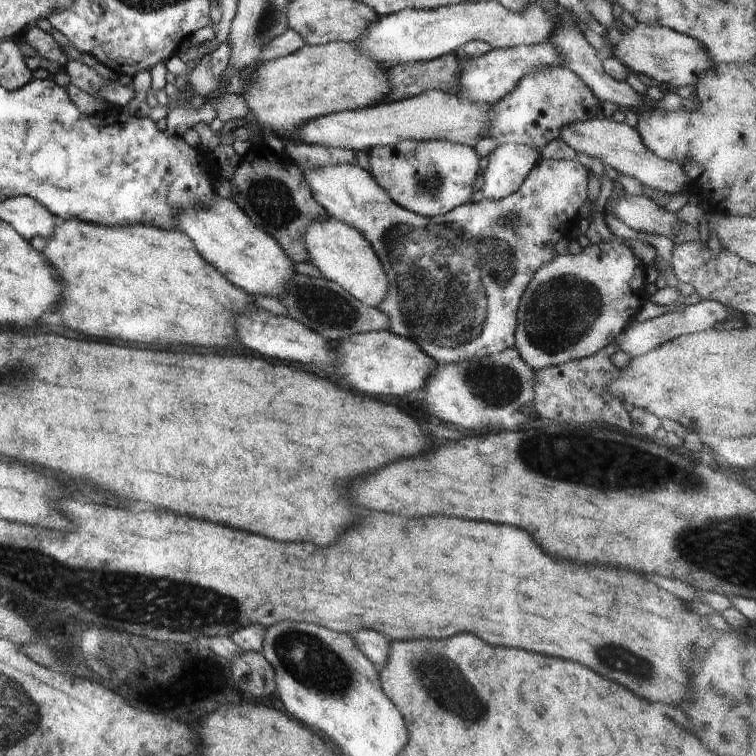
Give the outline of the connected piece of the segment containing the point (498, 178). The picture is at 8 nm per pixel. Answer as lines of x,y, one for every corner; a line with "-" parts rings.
510,143
494,149
487,157
481,189
487,199
500,200
518,190
542,155
534,146

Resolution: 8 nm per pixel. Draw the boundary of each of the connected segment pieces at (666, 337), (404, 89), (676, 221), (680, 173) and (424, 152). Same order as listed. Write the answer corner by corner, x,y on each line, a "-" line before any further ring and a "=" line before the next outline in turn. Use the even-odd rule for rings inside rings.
698,301
693,305
686,306
683,312
672,310
672,312
655,317
649,321
636,321
634,326
626,328
626,331
624,330
624,332
618,336
616,340
619,343
618,348
619,350
628,352
632,357
640,356
658,348
662,343
678,338
679,336
686,336
692,334
692,332
712,330
718,322
724,324
726,321
730,321
733,318
733,310
734,309
723,305
718,301
=
455,52
427,61
394,64
386,70
391,91
379,102
401,101
431,90
460,94
461,62
=
622,193
615,206
605,210
605,214
616,216
638,232
651,232
669,237
673,231
683,228
681,220
656,201
642,195
=
599,115
584,122
566,123
560,128
562,138
576,153
599,158
604,166
610,166
621,174
634,176
644,187
666,194
678,194
688,183
684,169
679,162
667,161
651,153
642,142
639,132
625,123
618,123
=
399,140
393,145
368,150
371,177
390,198
406,210
424,218
434,218
450,212
458,205
470,202
474,181
480,173
479,160
473,147
450,141

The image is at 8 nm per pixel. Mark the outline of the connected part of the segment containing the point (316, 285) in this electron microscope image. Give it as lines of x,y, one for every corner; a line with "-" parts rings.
296,273
276,298
286,306
288,316
292,320
298,320
304,326
310,326
314,332
332,341
342,341
358,333
390,331
389,316
384,310
365,305
337,282
328,279
318,280
318,278
308,278

